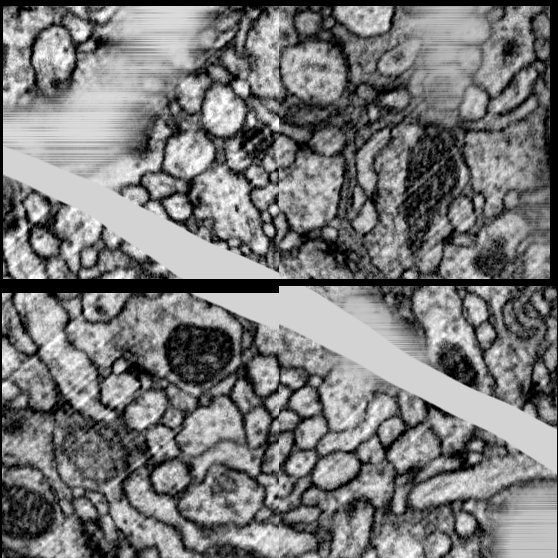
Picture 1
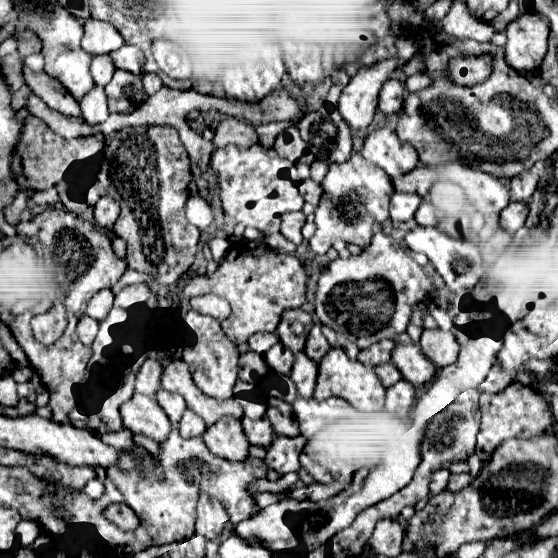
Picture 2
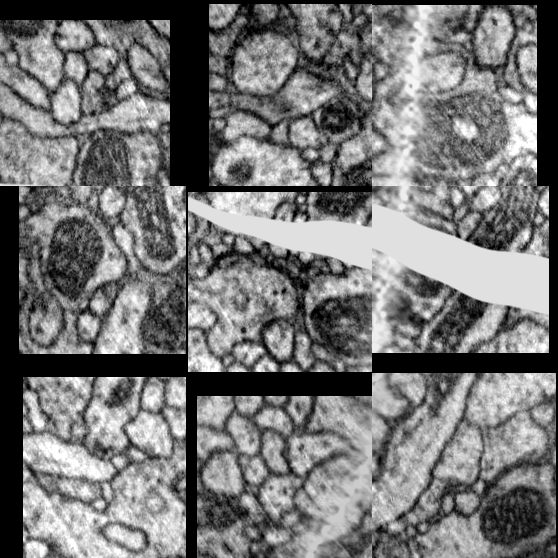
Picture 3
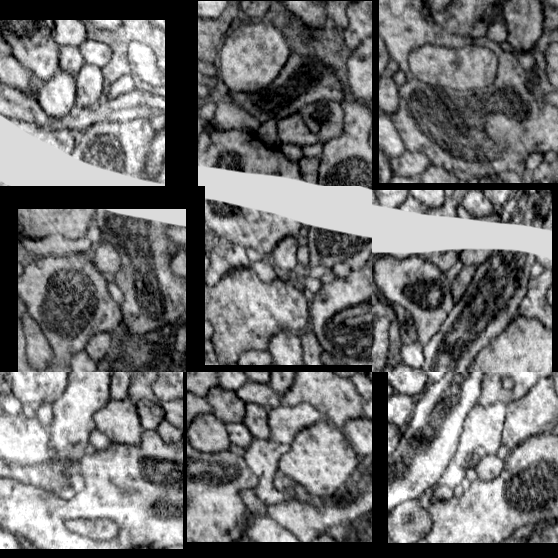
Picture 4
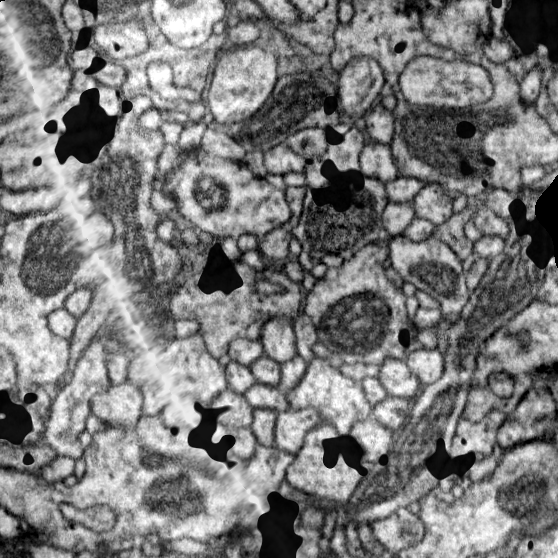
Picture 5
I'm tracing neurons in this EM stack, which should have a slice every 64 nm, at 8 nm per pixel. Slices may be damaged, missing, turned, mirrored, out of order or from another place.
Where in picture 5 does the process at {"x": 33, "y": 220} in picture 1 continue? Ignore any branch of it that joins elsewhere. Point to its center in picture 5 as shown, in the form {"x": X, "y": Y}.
{"x": 499, "y": 201}

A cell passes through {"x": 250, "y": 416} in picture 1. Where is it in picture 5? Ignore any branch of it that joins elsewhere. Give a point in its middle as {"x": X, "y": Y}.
{"x": 291, "y": 372}

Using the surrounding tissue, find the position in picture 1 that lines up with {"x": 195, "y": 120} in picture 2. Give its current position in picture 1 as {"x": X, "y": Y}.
{"x": 373, "y": 123}

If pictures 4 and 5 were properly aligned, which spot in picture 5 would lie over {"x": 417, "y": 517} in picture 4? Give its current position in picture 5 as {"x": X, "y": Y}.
{"x": 411, "y": 525}

